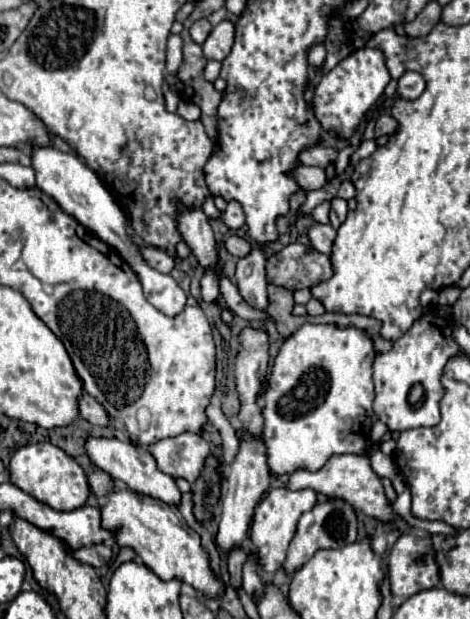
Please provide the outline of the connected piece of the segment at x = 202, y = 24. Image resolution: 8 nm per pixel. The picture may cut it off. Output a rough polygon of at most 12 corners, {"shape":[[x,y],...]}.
{"shape":[[206,18],[192,24],[190,36],[204,44],[212,24]]}

